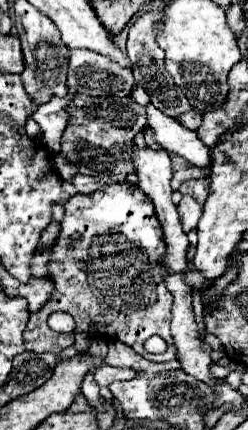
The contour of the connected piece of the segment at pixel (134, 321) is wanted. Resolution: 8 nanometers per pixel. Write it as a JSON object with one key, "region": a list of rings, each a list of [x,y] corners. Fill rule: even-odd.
{"region":[[[117,182],[105,184],[93,194],[75,194],[63,208],[65,216],[47,264],[53,292],[49,302],[29,316],[23,332],[25,350],[59,354],[75,342],[75,334],[85,332],[95,340],[121,340],[147,360],[167,362],[177,358],[169,332],[173,294],[165,284],[167,268],[159,262],[165,254],[165,238],[153,202],[137,186]],[[53,312],[69,312],[75,318],[75,330],[69,334],[53,332],[47,326],[47,318]],[[153,334],[159,334],[169,344],[165,354],[145,352],[143,342]]]}

